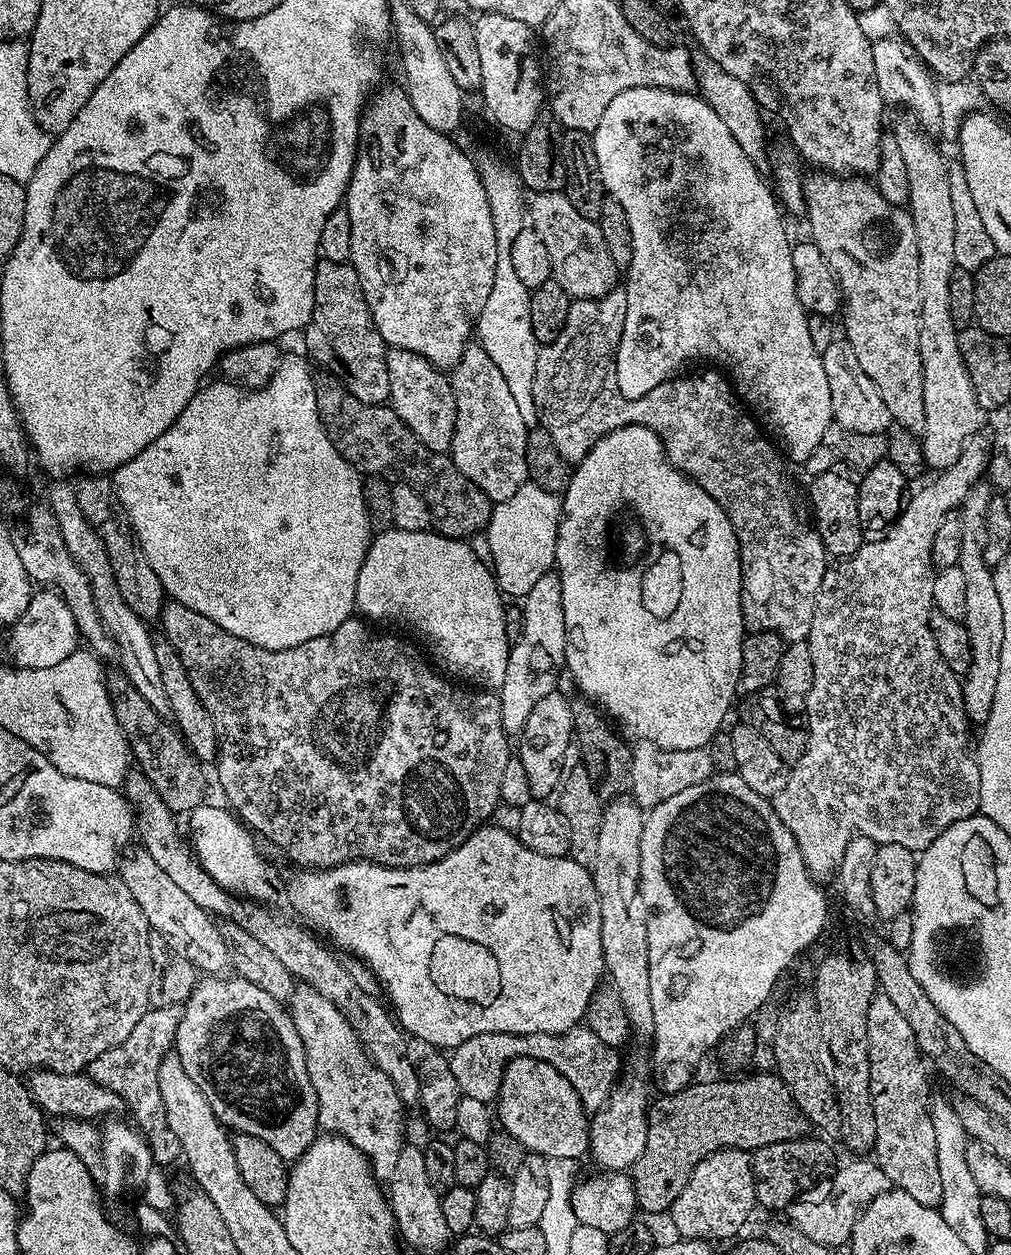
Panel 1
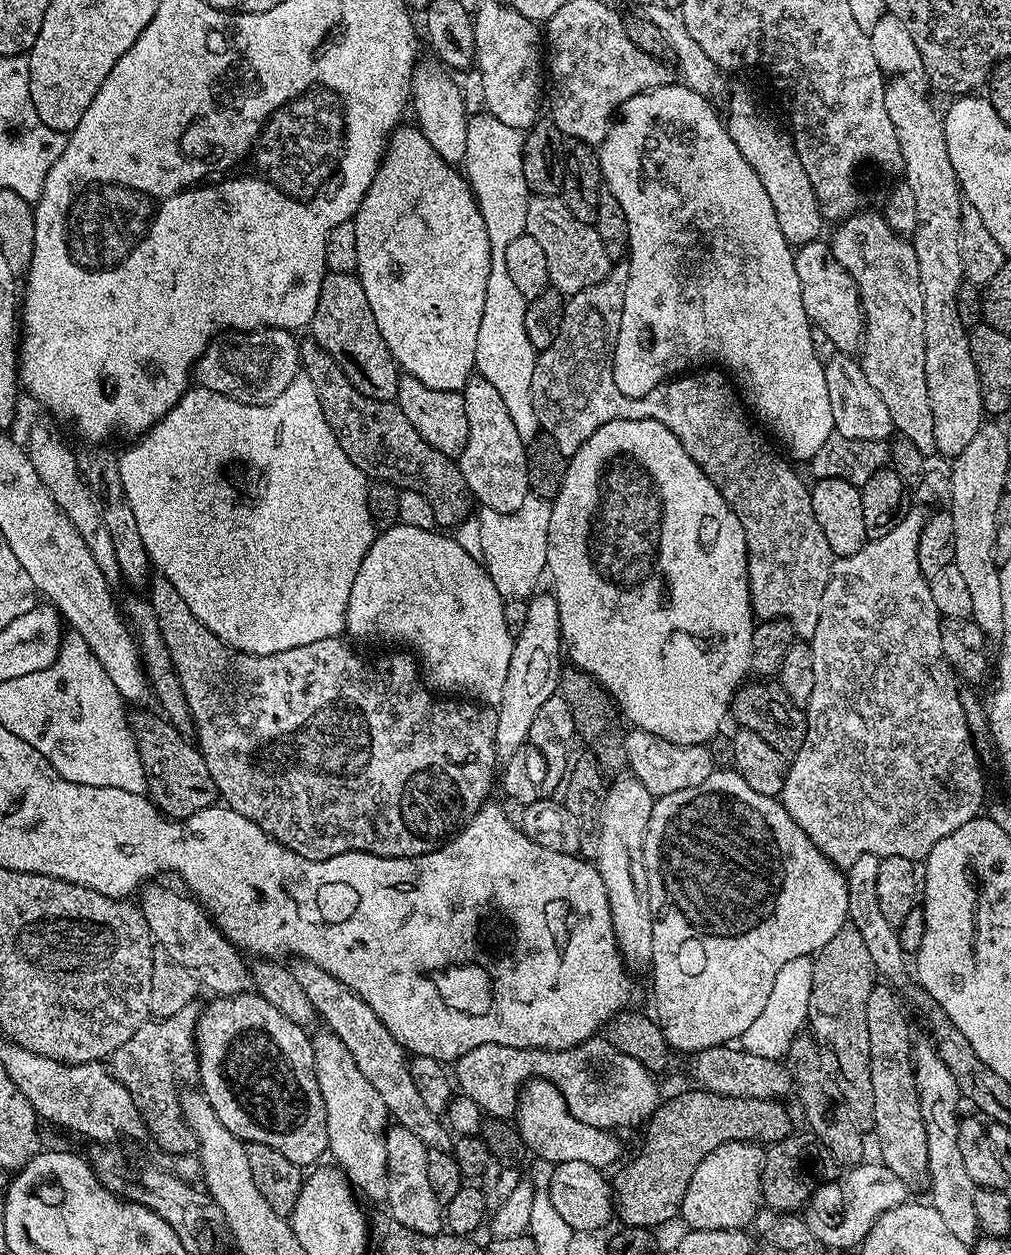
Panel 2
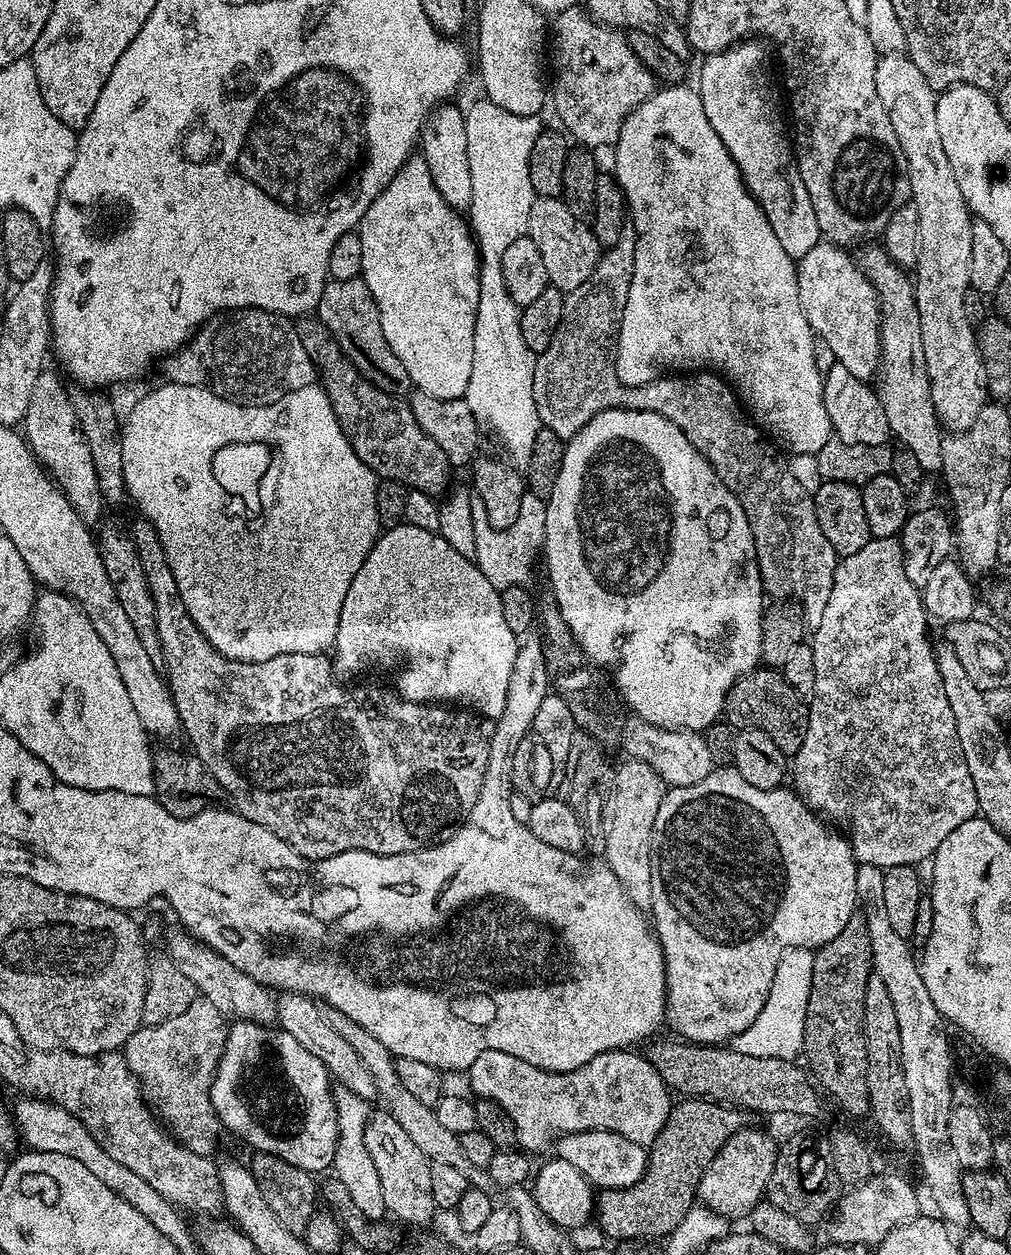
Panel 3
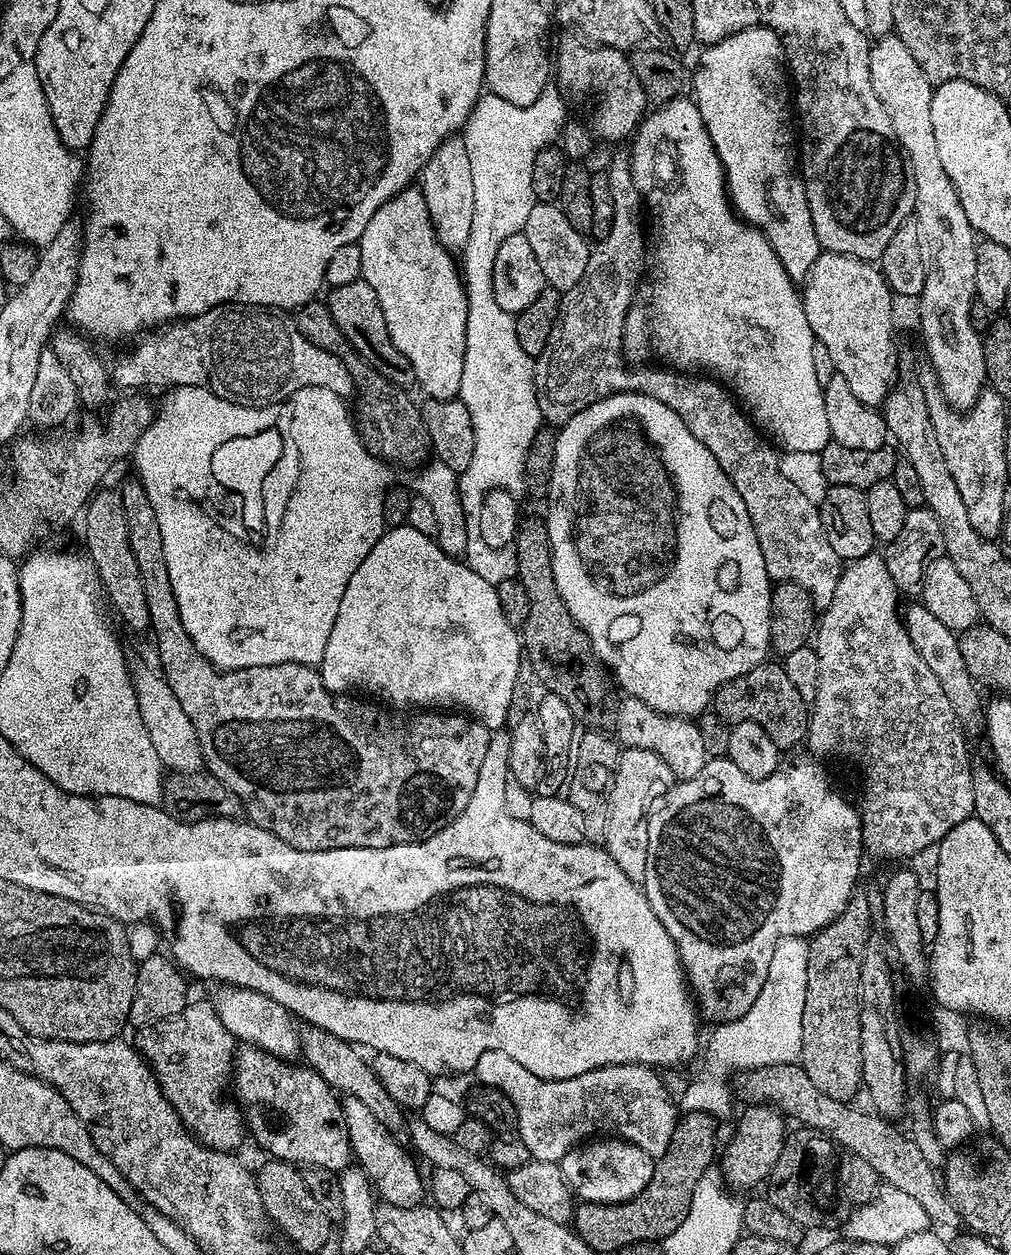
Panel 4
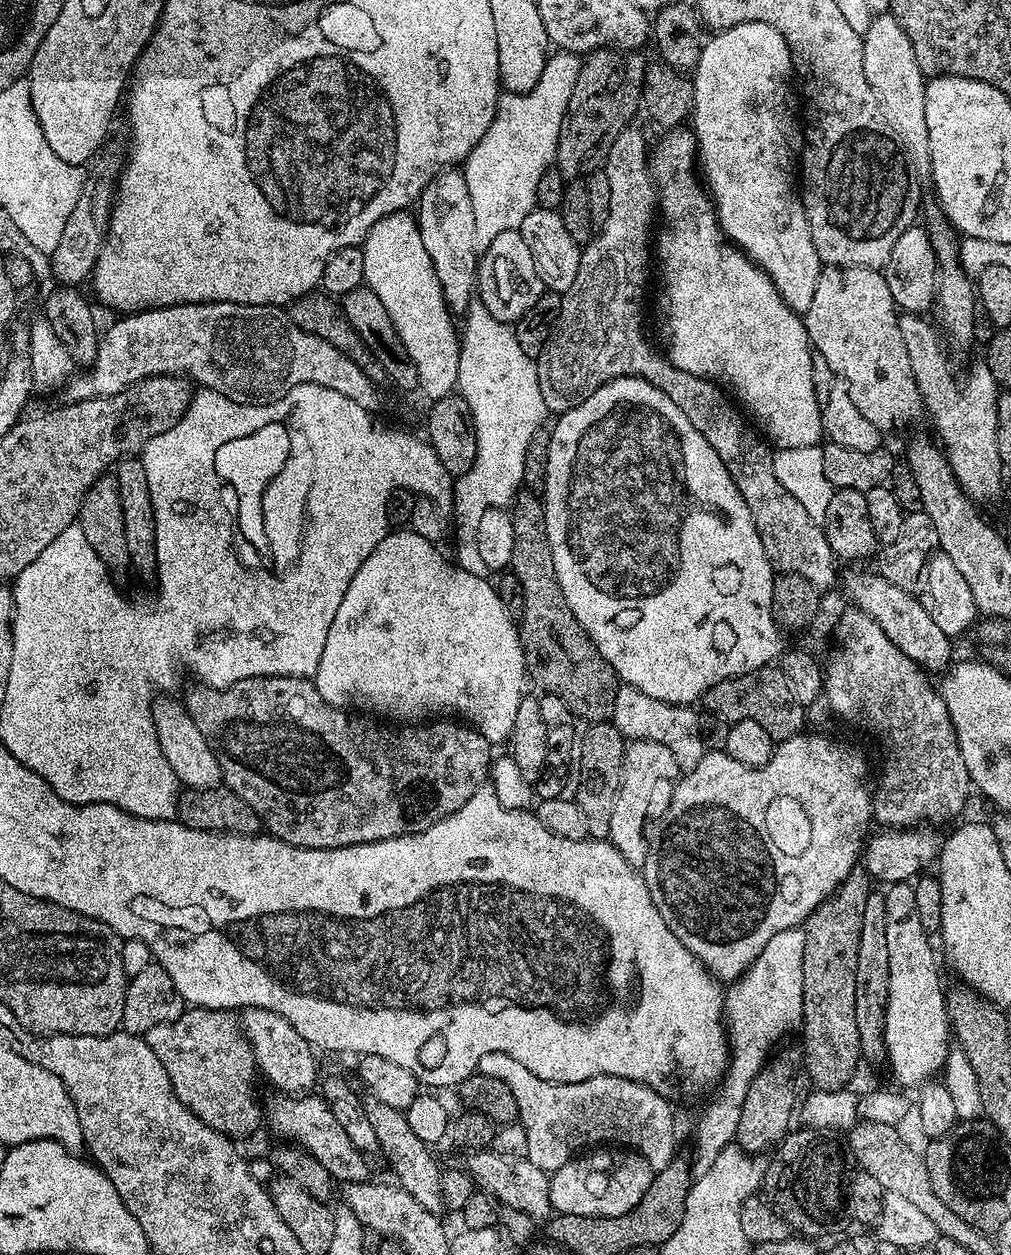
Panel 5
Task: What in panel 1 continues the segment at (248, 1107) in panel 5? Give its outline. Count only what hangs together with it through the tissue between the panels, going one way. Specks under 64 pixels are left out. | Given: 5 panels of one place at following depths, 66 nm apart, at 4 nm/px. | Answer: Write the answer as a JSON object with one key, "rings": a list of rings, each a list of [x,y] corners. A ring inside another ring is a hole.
{"rings":[[[149,1007],[146,1014],[142,1014],[138,1026],[130,1030],[130,1038],[110,1050],[106,1054],[98,1054],[94,1062],[86,1069],[87,1075],[92,1077],[98,1086],[106,1086],[114,1094],[118,1094],[121,1105],[132,1111],[135,1127],[145,1137],[153,1141],[165,1136],[168,1143],[168,1156],[172,1160],[179,1161],[182,1153],[178,1138],[171,1136],[172,1131],[166,1122],[166,1110],[162,1106],[162,1090],[158,1090],[158,1066],[164,1056],[169,1055],[173,1047],[178,1022],[180,1021],[180,1008],[153,1008]],[[153,1136],[153,1137],[152,1137]]]}

